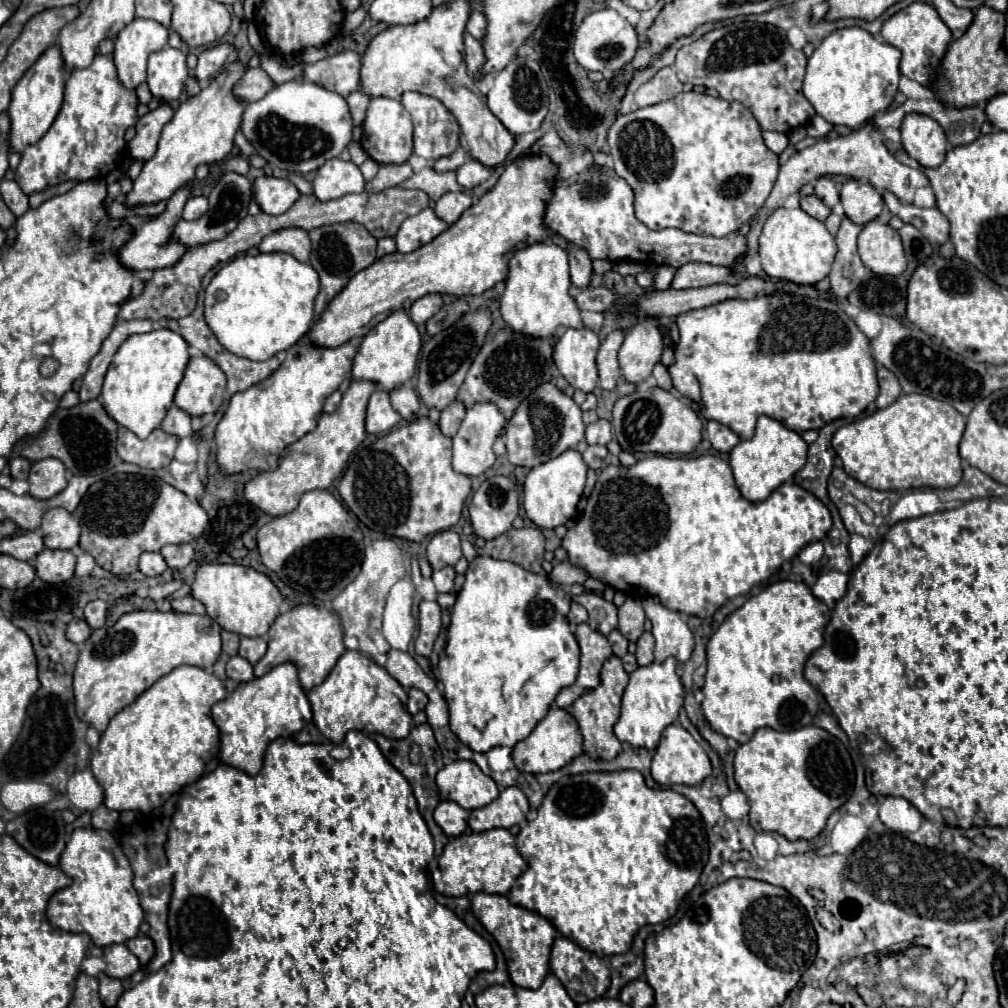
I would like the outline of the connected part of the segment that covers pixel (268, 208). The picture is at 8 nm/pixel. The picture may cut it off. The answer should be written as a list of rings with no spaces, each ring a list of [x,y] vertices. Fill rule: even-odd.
[[[258,177],[254,181],[254,199],[258,201],[264,213],[280,215],[288,211],[298,197],[298,189],[288,179]]]

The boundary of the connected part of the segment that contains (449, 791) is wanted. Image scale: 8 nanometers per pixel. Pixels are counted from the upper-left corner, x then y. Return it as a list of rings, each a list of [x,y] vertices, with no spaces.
[[[454,761],[442,767],[436,775],[440,795],[472,811],[484,807],[498,797],[498,787],[492,777],[484,775],[474,761]]]

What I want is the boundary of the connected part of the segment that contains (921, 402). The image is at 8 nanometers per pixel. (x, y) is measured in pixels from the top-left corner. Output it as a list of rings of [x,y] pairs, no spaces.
[[[900,395],[892,405],[840,427],[832,447],[842,459],[844,471],[880,491],[906,491],[920,487],[950,489],[962,479],[958,445],[966,419],[948,403],[928,395]]]

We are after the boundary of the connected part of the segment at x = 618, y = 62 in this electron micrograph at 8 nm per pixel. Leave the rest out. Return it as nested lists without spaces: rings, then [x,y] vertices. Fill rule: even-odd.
[[[600,9],[582,21],[574,41],[574,57],[588,71],[606,71],[614,73],[622,69],[636,53],[638,33],[636,29],[616,11],[616,9]]]

